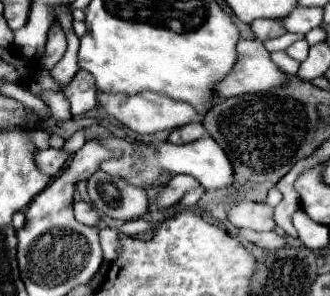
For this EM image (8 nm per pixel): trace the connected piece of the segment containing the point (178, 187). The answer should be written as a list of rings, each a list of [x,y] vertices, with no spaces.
[[[173,175],[171,179],[169,179],[169,183],[157,193],[157,197],[155,197],[155,205],[157,205],[157,209],[165,209],[165,207],[171,207],[171,205],[175,205],[175,203],[179,203],[181,201],[181,197],[189,191],[189,189],[193,189],[193,187],[197,187],[199,183],[191,177],[191,175]]]

